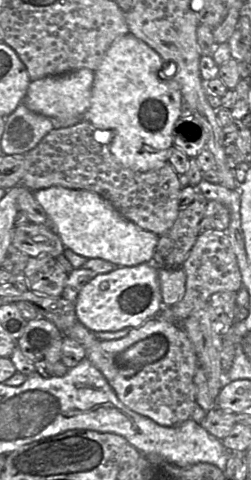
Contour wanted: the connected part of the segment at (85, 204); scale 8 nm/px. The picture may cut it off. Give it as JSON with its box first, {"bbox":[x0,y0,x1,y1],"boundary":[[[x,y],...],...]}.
{"bbox":[33,186,159,267],"boundary":[[[52,186],[38,189],[33,195],[48,215],[51,228],[65,248],[87,259],[99,258],[121,267],[152,261],[159,236],[125,219],[97,193]]]}

